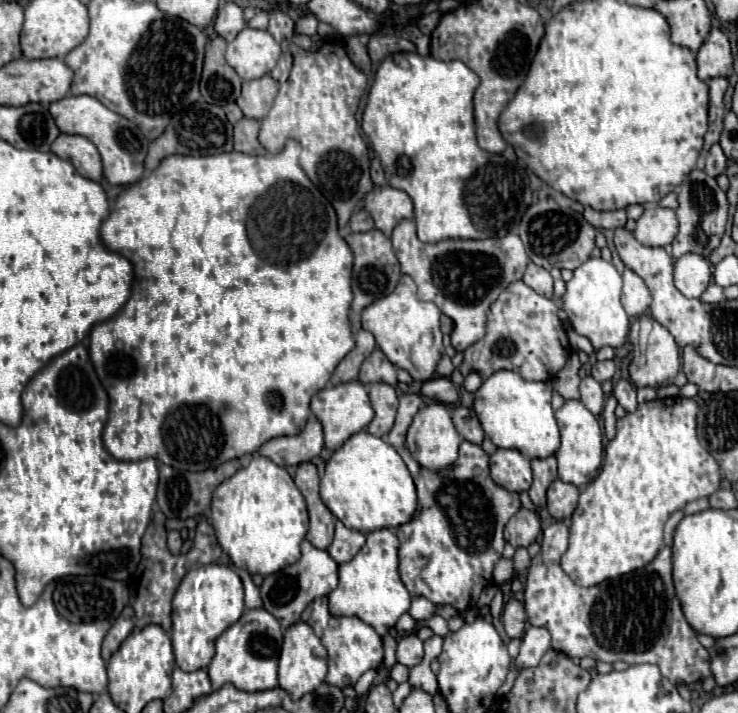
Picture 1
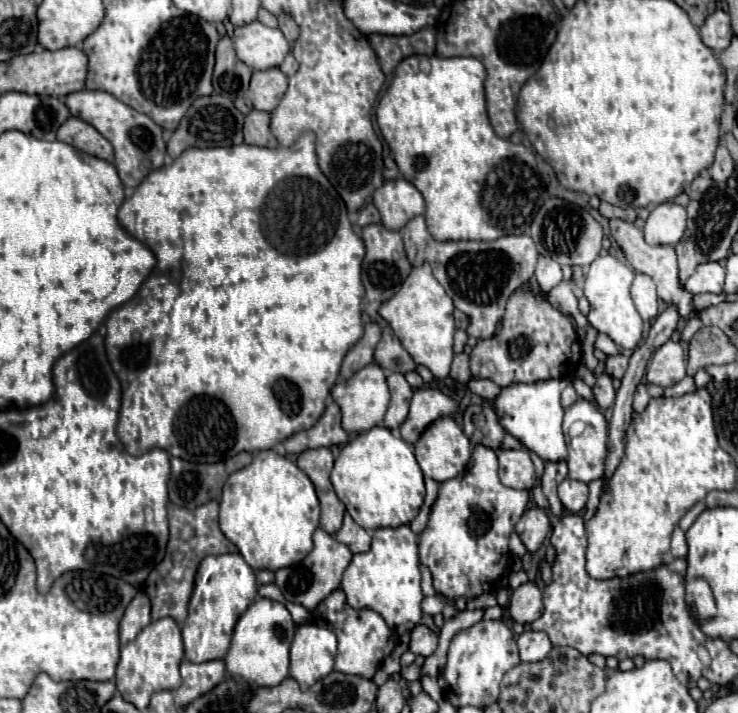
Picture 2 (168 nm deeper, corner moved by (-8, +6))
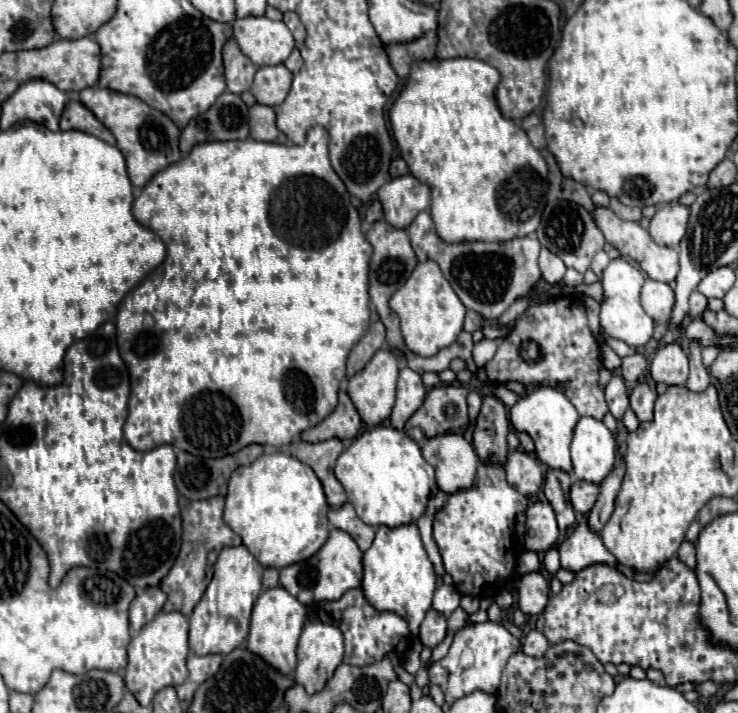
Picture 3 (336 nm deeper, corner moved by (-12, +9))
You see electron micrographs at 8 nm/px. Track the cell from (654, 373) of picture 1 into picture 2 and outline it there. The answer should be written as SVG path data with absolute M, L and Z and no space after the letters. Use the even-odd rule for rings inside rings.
M668 341L660 349L656 349L646 379L648 383L656 383L660 387L670 387L686 376L686 353L680 342Z

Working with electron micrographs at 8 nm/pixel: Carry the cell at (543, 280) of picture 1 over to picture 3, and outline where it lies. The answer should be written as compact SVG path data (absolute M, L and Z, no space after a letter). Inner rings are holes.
M542 248L542 252L540 252L540 270L542 270L542 278L550 284L560 282L566 274L564 262L556 254L548 252L546 248Z

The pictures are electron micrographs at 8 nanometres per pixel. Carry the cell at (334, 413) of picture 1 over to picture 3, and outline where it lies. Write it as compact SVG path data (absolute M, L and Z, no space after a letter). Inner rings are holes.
M380 348L374 354L374 358L348 380L346 392L352 398L352 402L356 404L356 410L360 412L362 422L366 422L368 426L376 426L376 424L382 424L384 420L390 418L392 404L396 398L396 378L398 378L396 354L390 352L388 348Z

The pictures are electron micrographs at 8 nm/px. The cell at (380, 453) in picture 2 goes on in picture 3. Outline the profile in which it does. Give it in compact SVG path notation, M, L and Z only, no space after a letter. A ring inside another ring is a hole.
M376 426L358 436L354 444L338 456L334 472L362 522L396 528L412 524L424 514L430 498L430 476L426 468L428 462L412 438L392 426Z

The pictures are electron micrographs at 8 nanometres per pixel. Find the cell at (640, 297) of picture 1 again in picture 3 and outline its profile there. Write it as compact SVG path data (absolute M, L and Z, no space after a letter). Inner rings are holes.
M646 278L640 292L640 302L650 318L654 318L656 322L668 322L674 306L674 290L664 282Z

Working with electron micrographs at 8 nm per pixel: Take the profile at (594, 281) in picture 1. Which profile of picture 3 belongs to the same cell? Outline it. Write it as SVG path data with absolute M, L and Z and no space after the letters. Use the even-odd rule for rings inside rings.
M616 258L616 260L610 260L610 264L604 268L600 282L604 288L604 298L600 304L600 326L602 326L602 330L612 338L624 340L632 348L644 346L652 338L654 320L640 306L640 288L644 284L642 272L636 266L632 266L628 260Z

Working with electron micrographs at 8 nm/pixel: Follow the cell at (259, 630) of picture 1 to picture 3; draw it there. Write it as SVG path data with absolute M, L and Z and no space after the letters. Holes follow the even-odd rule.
M282 586L270 588L262 592L254 604L246 648L250 652L256 652L256 656L260 656L266 664L272 664L272 668L276 668L280 674L288 676L296 668L296 644L304 628L304 622L306 622L306 606L302 606Z

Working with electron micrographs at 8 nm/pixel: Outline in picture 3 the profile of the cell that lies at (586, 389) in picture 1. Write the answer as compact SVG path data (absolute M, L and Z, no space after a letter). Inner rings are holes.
M614 374L612 380L608 382L604 394L606 394L608 410L612 412L612 416L616 420L620 420L622 414L624 414L624 410L628 408L628 396L626 396L626 382L624 382L624 378L618 376L618 374Z

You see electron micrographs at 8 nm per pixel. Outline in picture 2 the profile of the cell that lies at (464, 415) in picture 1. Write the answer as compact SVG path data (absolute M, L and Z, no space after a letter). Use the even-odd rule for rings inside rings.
M470 405L464 411L464 433L472 445L498 449L506 431L490 405Z

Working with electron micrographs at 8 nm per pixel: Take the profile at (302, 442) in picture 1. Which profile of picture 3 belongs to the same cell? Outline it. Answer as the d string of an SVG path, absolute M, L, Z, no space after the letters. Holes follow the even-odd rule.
M340 392L338 396L338 406L336 410L324 418L320 424L316 424L314 428L308 428L300 434L300 440L304 442L324 442L330 438L338 438L338 440L350 440L356 438L362 422L360 416L352 404L352 400L348 398L346 392Z

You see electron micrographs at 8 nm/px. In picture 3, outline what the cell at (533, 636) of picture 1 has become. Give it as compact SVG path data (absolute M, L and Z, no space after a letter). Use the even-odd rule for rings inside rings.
M530 630L526 634L526 638L522 640L522 650L528 654L528 656L534 656L534 658L542 658L546 654L546 650L550 648L546 636L538 630Z

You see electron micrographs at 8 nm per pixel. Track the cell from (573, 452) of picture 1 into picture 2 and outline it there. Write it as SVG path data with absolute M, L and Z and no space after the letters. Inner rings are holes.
M578 399L572 407L566 409L564 415L564 437L568 441L568 469L570 477L590 483L604 475L604 459L606 459L606 439L608 439L608 423L602 413L598 413L588 399Z

